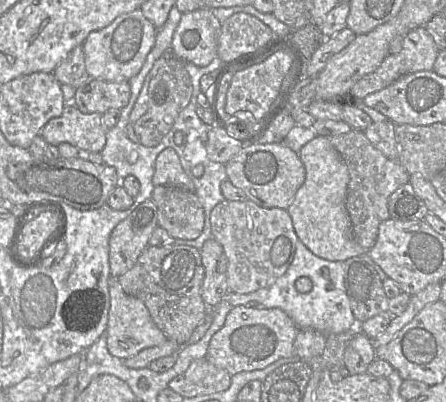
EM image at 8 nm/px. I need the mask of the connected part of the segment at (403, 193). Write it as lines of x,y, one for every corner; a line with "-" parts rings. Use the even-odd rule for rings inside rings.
409,183
399,186
388,199
390,218
396,220
424,220
429,212
425,203
414,192

